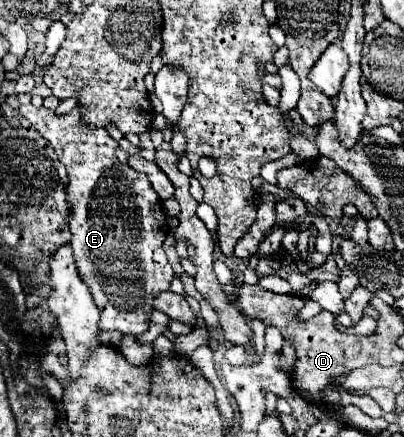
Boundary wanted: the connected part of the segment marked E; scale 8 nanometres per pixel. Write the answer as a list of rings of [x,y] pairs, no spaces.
[[[33,104],[21,106],[19,112],[33,124],[33,128],[49,140],[61,164],[67,168],[69,186],[67,186],[67,202],[69,202],[69,226],[71,226],[71,248],[75,254],[75,264],[89,286],[95,304],[101,310],[99,328],[101,330],[117,330],[123,336],[139,336],[147,332],[151,314],[153,314],[153,298],[163,290],[169,290],[173,280],[173,270],[163,252],[163,240],[169,234],[167,216],[161,208],[161,200],[151,188],[145,174],[135,172],[131,166],[125,166],[117,160],[115,150],[119,144],[109,136],[105,128],[91,128],[81,120],[81,108],[75,106],[69,114],[55,114],[49,108],[35,108]]]

